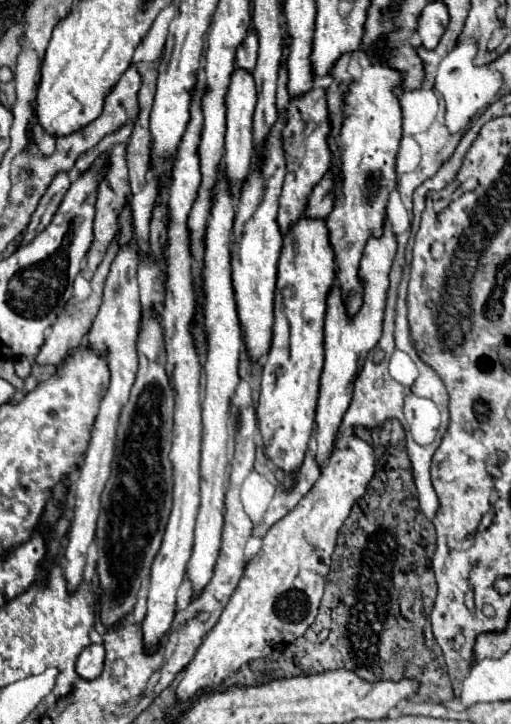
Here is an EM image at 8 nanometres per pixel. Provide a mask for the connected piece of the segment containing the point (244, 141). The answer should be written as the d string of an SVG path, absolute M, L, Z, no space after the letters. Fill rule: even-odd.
M234 69L230 75L230 85L226 93L226 145L224 145L224 159L226 159L226 175L230 175L230 183L242 185L246 175L252 167L254 157L254 137L252 137L252 115L256 107L256 87L252 73L246 69Z

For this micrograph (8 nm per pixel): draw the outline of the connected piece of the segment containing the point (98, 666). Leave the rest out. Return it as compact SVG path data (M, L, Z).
M92 643L80 653L76 661L76 673L82 679L90 681L90 679L96 679L102 673L102 669L104 669L104 645Z

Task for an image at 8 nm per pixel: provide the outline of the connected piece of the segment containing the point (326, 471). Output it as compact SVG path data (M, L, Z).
M352 435L344 451L332 451L330 459L322 465L322 475L314 487L266 533L262 551L246 567L218 623L206 633L196 657L178 679L178 685L174 687L178 699L188 699L202 691L202 687L220 685L234 675L240 665L268 657L268 653L282 649L304 635L318 613L338 531L356 499L366 493L372 477L374 451L360 437Z

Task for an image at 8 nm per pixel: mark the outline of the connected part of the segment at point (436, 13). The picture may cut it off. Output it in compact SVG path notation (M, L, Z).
M434 1L424 7L416 27L416 33L420 35L424 49L434 49L438 45L440 37L446 31L446 25L448 25L448 9L444 3Z

